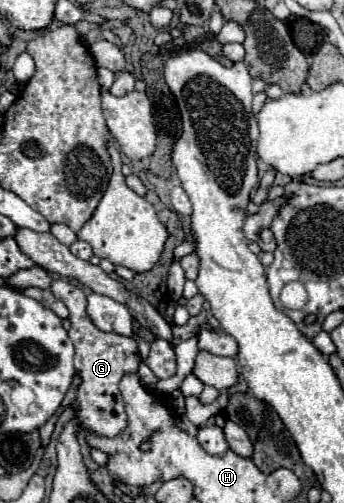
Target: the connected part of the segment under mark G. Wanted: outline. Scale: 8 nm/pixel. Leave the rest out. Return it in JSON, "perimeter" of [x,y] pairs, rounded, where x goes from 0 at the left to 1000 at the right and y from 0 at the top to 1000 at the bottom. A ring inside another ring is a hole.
{"perimeter":[[[157,557],[145,577],[203,616],[209,648],[198,656],[198,668],[221,696],[215,732],[238,755],[221,775],[221,795],[209,799],[209,811],[238,851],[308,871],[331,871],[355,863],[372,843],[372,831],[360,819],[360,795],[355,795],[343,763],[360,748],[401,740],[401,728],[413,720],[401,704],[401,680],[384,668],[343,668],[331,660],[297,660],[291,652],[279,652],[250,624],[250,584],[233,573],[198,565],[192,557]]]}

